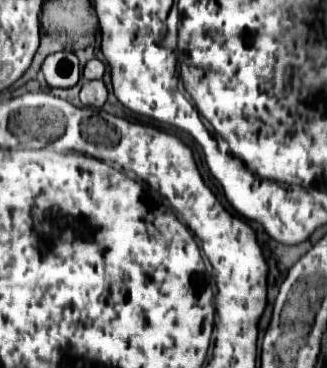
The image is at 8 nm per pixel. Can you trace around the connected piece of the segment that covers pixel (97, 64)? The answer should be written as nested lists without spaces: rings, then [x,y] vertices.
[[[92,59],[84,67],[84,79],[102,79],[104,75],[104,63],[98,59]]]

